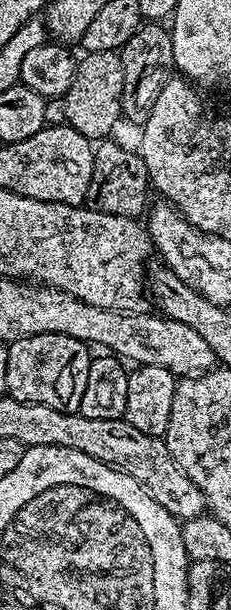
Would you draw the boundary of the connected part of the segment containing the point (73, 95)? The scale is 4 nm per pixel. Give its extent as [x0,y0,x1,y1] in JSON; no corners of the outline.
[66,53,124,140]

